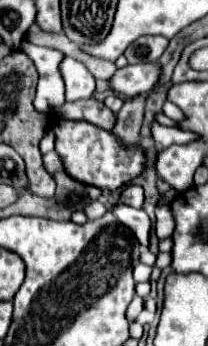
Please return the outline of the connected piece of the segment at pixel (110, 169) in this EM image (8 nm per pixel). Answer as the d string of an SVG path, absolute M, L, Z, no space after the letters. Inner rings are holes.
M60 119L54 125L54 133L56 133L56 153L60 155L66 173L84 185L116 191L128 185L138 175L142 175L146 169L146 151L140 147L140 143L126 145L112 131L100 129L88 121Z

